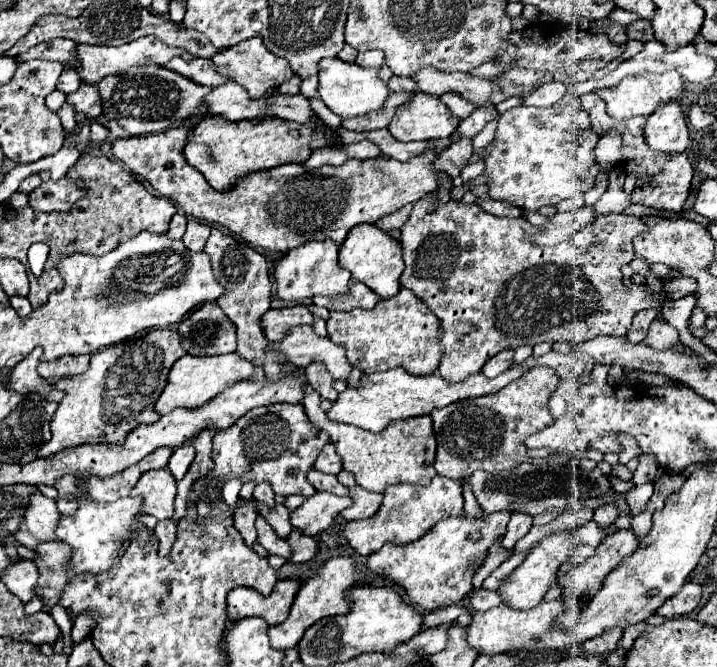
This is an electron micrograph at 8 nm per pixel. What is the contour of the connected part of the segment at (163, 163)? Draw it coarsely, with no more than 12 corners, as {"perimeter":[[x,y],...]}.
{"perimeter":[[190,126],[112,154],[186,216],[286,254],[438,186],[428,150],[252,172],[218,192]]}

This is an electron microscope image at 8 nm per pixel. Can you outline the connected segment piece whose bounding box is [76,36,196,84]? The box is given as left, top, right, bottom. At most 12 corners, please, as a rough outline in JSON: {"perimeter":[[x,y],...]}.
{"perimeter":[[156,36],[110,48],[80,44],[82,80],[124,74],[132,66],[194,60]]}

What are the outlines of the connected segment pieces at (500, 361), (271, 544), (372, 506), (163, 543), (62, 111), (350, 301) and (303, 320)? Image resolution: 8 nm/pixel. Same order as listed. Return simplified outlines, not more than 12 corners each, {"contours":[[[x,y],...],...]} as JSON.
{"contours":[[[504,350],[484,364],[484,374],[494,378],[512,366],[514,350]],[[262,516],[256,520],[258,542],[268,554],[290,560],[288,542],[272,532]],[[346,470],[338,480],[350,490],[352,506],[340,512],[346,520],[362,520],[376,514],[382,494],[356,484]],[[162,520],[154,528],[160,554],[168,554],[176,540],[176,520]],[[65,102],[56,113],[68,139],[77,125],[74,106]],[[362,282],[350,286],[348,296],[316,296],[316,306],[348,312],[372,310],[380,302]],[[306,306],[268,310],[262,316],[268,342],[290,328],[312,324]]]}

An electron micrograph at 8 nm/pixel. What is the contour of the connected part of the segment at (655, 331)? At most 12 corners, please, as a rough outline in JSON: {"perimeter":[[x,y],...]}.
{"perimeter":[[654,320],[642,344],[690,352],[678,340],[678,330]]}

